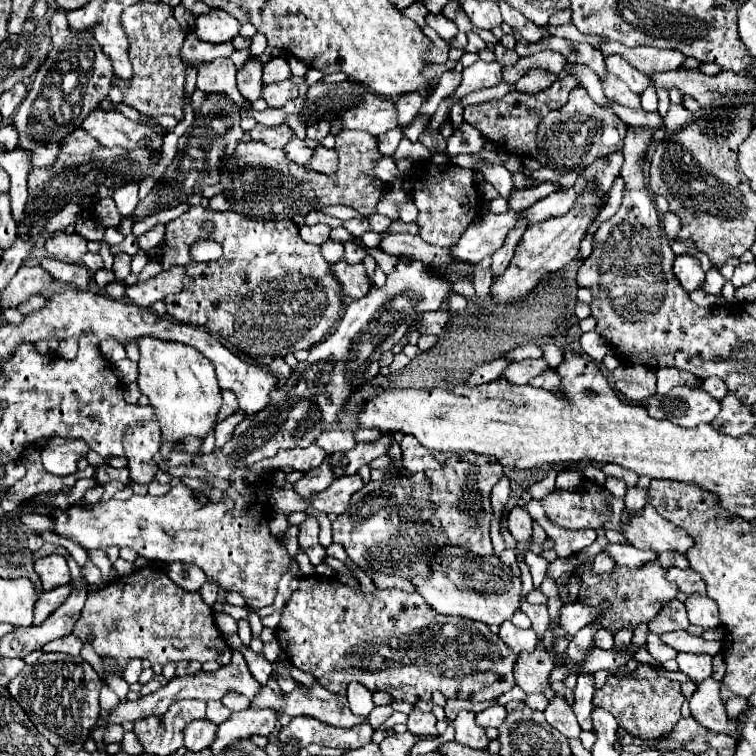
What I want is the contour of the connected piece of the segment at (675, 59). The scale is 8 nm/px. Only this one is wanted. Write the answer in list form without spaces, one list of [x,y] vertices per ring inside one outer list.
[[[605,41],[601,47],[603,55],[619,53],[623,55],[635,69],[639,69],[645,75],[651,75],[651,71],[671,71],[675,67],[681,67],[685,61],[685,55],[681,51],[659,51],[655,47],[625,47],[615,41]]]

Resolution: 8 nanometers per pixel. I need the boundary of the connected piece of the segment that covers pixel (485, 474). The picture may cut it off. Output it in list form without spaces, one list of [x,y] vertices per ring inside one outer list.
[[[413,437],[405,439],[405,449],[403,443],[401,451],[403,451],[403,465],[407,471],[417,473],[423,471],[427,477],[431,477],[431,483],[435,487],[435,503],[439,503],[439,519],[443,519],[443,527],[445,533],[449,537],[451,545],[461,545],[469,551],[473,551],[475,555],[491,555],[493,553],[493,545],[491,545],[491,537],[489,537],[489,525],[493,519],[493,511],[491,511],[491,489],[493,485],[503,477],[503,467],[499,467],[499,463],[495,463],[495,459],[487,459],[487,455],[471,455],[471,453],[437,453],[421,447]]]

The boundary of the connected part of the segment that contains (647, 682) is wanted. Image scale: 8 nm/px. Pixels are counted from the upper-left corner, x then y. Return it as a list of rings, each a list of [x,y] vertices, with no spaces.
[[[639,663],[637,669],[631,675],[625,675],[621,679],[609,677],[601,689],[595,691],[593,695],[593,707],[601,707],[609,711],[615,719],[617,725],[623,727],[627,733],[631,733],[637,739],[651,739],[651,737],[661,737],[669,735],[677,721],[681,719],[681,705],[685,697],[681,693],[679,681],[671,681],[653,669],[649,665]]]

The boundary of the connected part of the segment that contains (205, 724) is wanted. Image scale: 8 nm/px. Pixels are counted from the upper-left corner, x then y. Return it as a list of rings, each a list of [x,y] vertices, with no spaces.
[[[209,719],[193,721],[185,727],[185,747],[189,751],[201,751],[207,749],[215,741],[217,725],[211,723]]]

